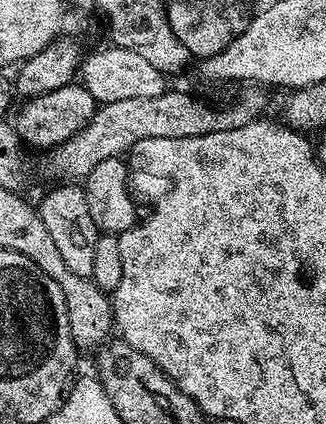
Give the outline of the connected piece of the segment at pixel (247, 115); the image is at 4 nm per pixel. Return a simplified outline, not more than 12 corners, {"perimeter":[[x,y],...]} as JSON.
{"perimeter":[[173,88],[98,105],[48,151],[57,180],[83,180],[139,140],[227,132],[256,122],[264,89],[226,106]]}

